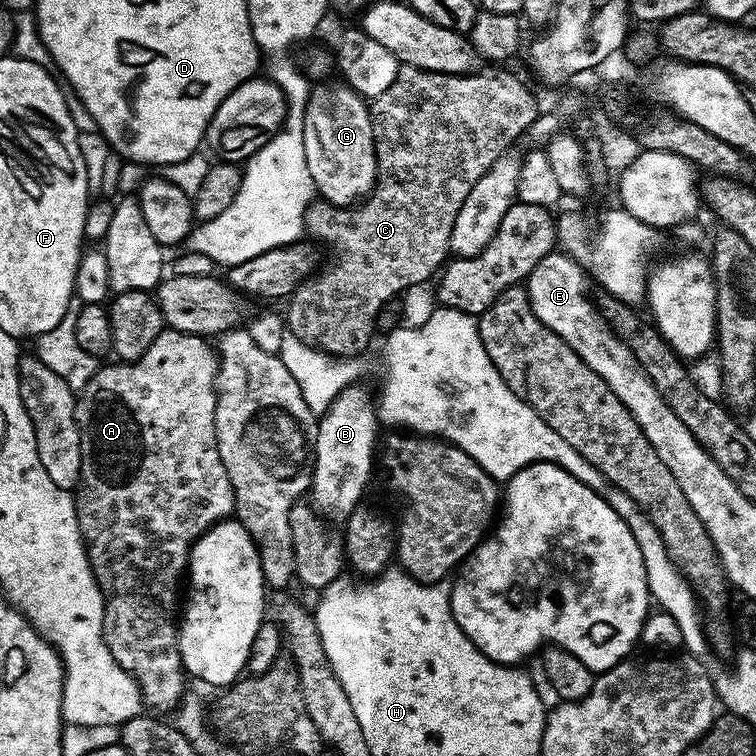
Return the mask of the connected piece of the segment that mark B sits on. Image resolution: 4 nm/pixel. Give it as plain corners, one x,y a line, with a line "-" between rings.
360,386
345,389
319,417
314,429
310,500
321,513
328,512
329,521
347,521
348,515
363,501
360,499
364,496
364,487
372,476
372,455
378,452
376,428
373,397
368,397

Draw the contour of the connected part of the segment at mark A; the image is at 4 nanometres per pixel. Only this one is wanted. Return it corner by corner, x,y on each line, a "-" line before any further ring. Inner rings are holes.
165,330
154,338
150,350
142,354
142,358
131,362
111,362
97,367
87,386
79,393
76,405
76,425
80,428
80,445
82,446
82,470
80,483
74,492
78,526
84,536
84,544
88,549
88,565
92,568
94,578
104,595
104,641
114,654
114,662
122,666
136,680
140,687
140,698
148,704
153,713
171,713
179,709
185,699
184,680
186,673
184,663
180,657
178,646
178,612
176,608
176,587
182,584
188,570
188,557
192,555
192,546
212,527
221,520
229,519
236,506
236,495
232,489
230,478
226,474
226,466
216,448
216,402
218,399
218,377
220,374
220,357
217,349
212,348
203,336
-
116,556
116,568
104,568
108,560

